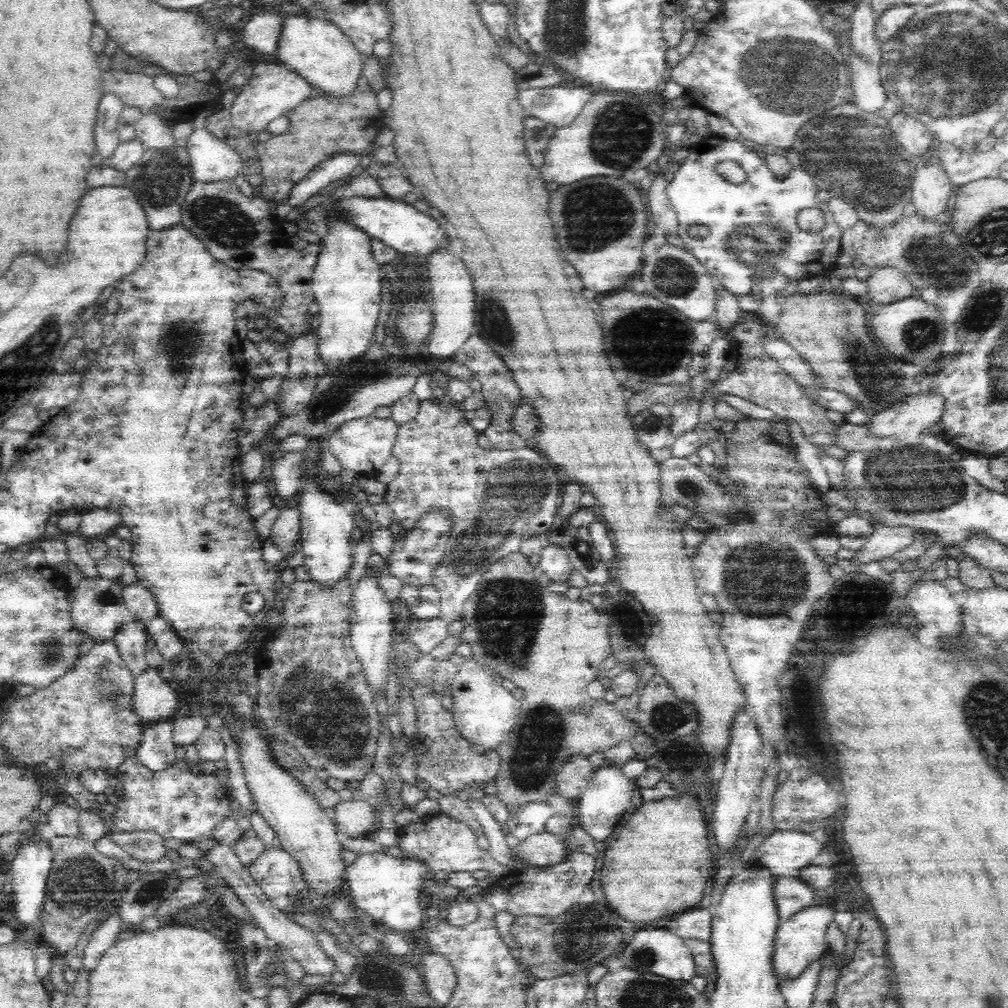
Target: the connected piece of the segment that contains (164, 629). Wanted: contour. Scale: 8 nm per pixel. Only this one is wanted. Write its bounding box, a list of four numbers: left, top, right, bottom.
[145,614,186,663]

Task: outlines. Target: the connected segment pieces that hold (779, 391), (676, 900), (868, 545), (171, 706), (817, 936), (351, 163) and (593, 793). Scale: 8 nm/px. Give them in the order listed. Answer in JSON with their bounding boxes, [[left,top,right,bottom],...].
[[714,320,836,446],[601,793,712,922],[851,525,918,568],[132,667,178,726],[772,899,835,983],[288,151,360,207],[577,766,636,842]]

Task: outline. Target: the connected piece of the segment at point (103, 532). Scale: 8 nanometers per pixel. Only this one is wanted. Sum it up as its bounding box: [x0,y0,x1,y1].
[78,508,121,540]

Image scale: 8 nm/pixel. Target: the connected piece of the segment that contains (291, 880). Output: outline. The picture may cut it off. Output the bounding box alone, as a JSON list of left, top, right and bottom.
[247,847,305,911]

